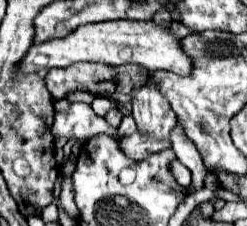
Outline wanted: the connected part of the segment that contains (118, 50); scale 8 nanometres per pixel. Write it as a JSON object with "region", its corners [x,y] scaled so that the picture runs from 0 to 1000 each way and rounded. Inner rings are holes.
{"region":[[[457,88],[457,97],[344,106],[271,150],[263,168],[134,195],[85,274],[85,319],[174,319],[206,301],[263,301],[304,274],[401,274],[433,292],[490,292],[530,274],[611,319],[684,310],[725,336],[765,336],[781,310],[773,257],[741,230],[733,177],[692,150],[684,115],[555,88]]]}

